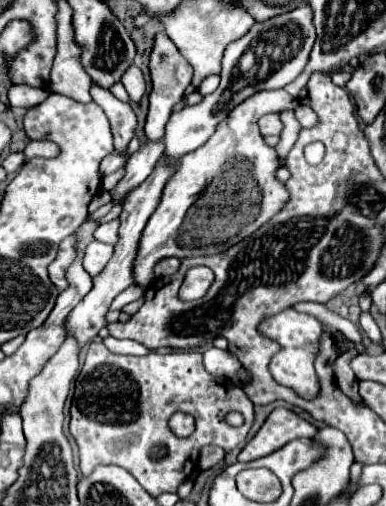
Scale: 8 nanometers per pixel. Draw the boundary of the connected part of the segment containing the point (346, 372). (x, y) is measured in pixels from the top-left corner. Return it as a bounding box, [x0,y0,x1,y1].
[333,349,363,405]

